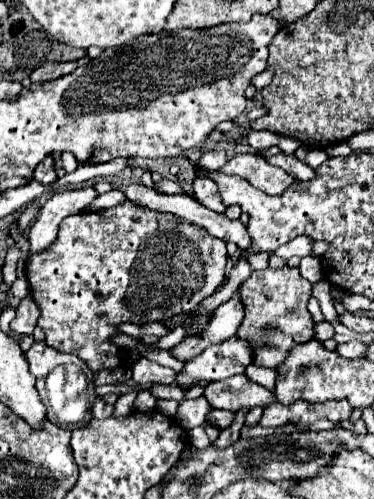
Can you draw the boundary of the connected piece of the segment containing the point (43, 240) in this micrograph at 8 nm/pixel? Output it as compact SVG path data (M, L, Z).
M83 186L79 190L63 190L55 192L45 206L41 208L35 224L31 226L29 232L29 242L31 242L31 252L43 252L53 244L57 238L59 224L65 216L79 214L87 204L95 200L97 192L91 186Z

